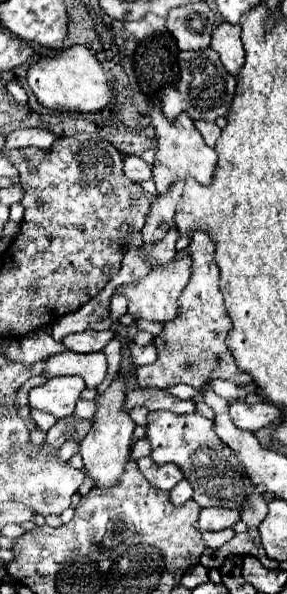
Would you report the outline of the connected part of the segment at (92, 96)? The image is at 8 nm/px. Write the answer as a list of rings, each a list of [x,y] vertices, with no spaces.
[[[71,46],[53,56],[39,58],[39,62],[27,70],[27,86],[45,108],[59,112],[99,112],[111,102],[105,72],[87,46]]]

